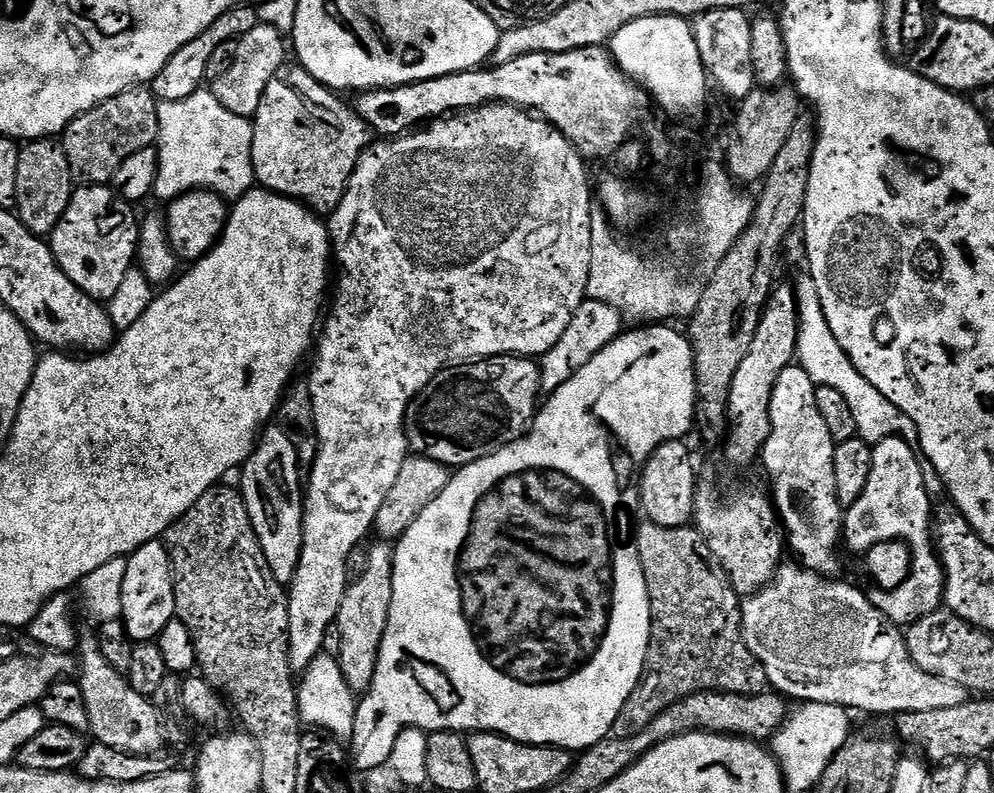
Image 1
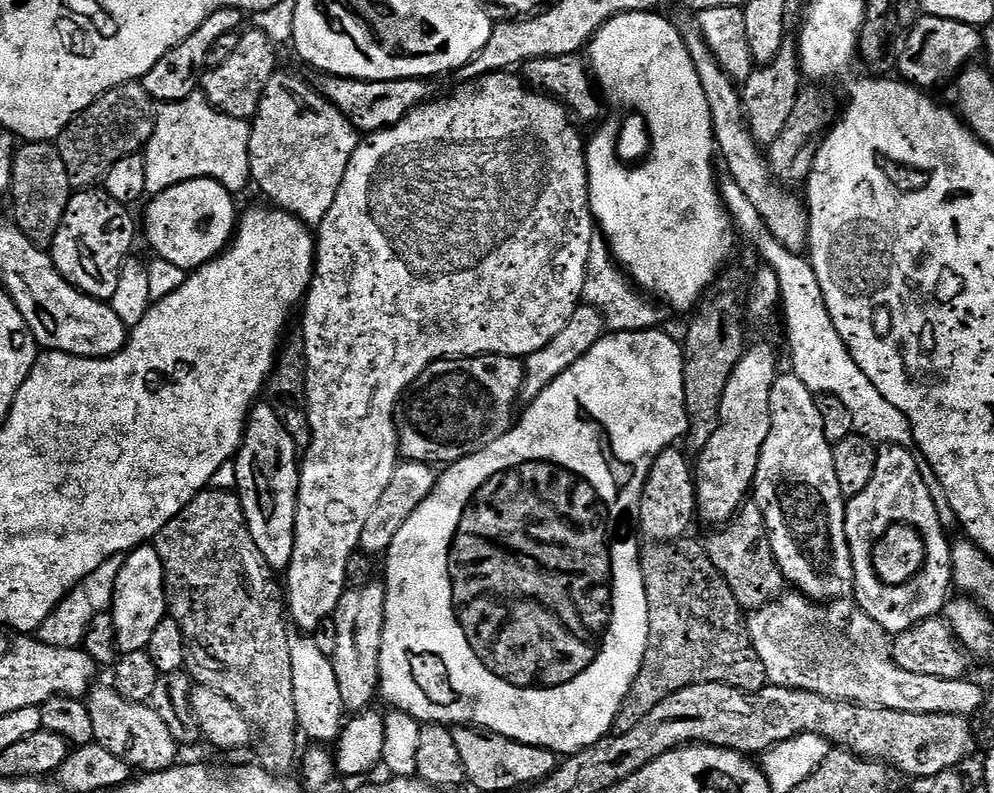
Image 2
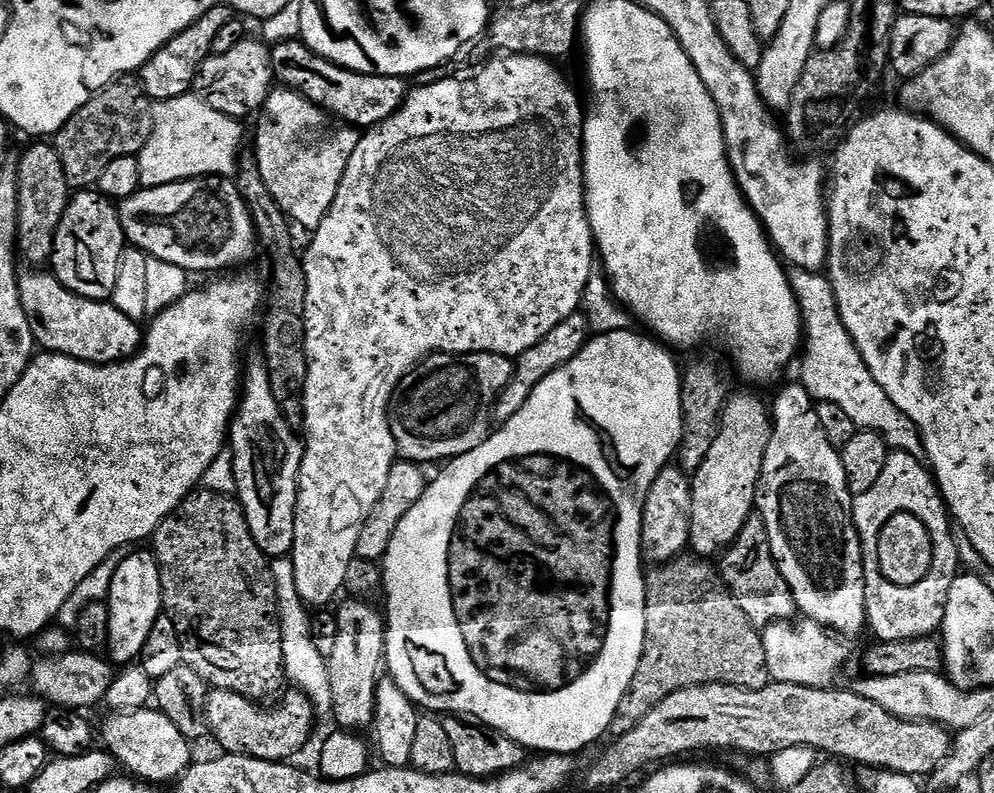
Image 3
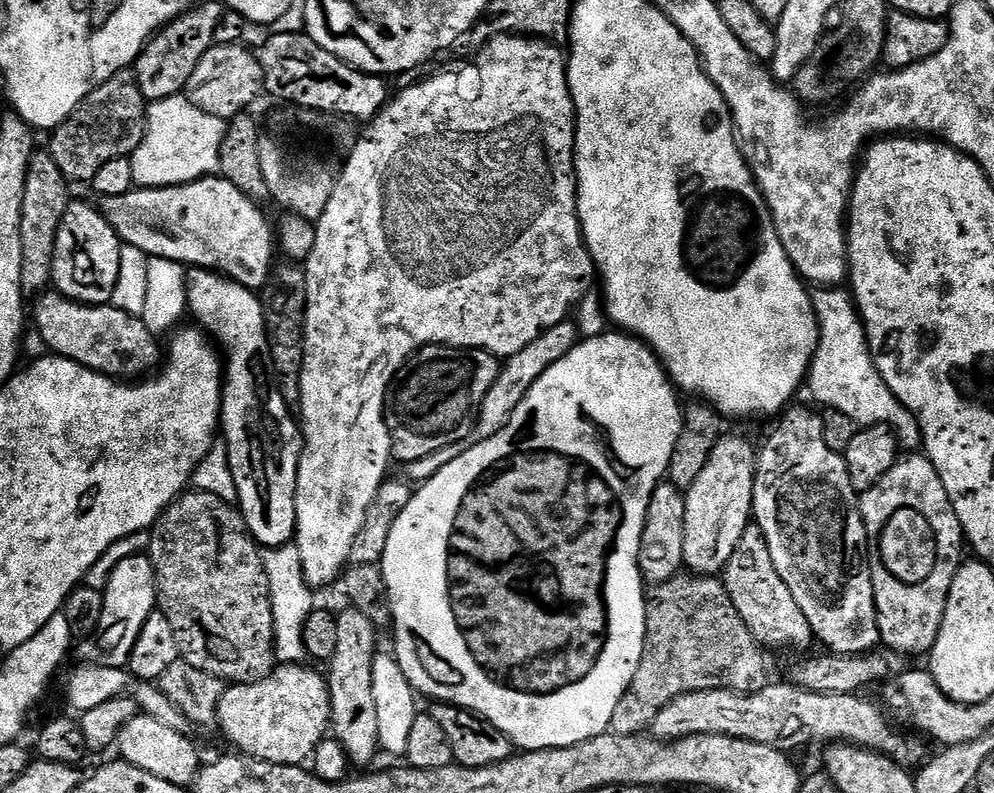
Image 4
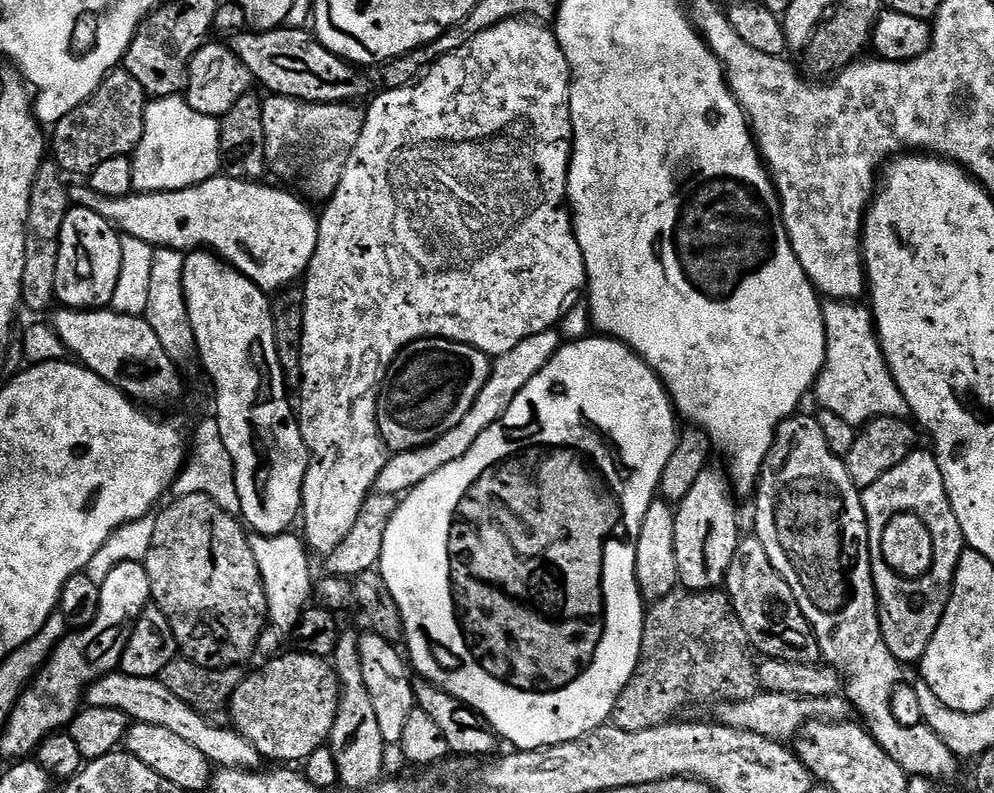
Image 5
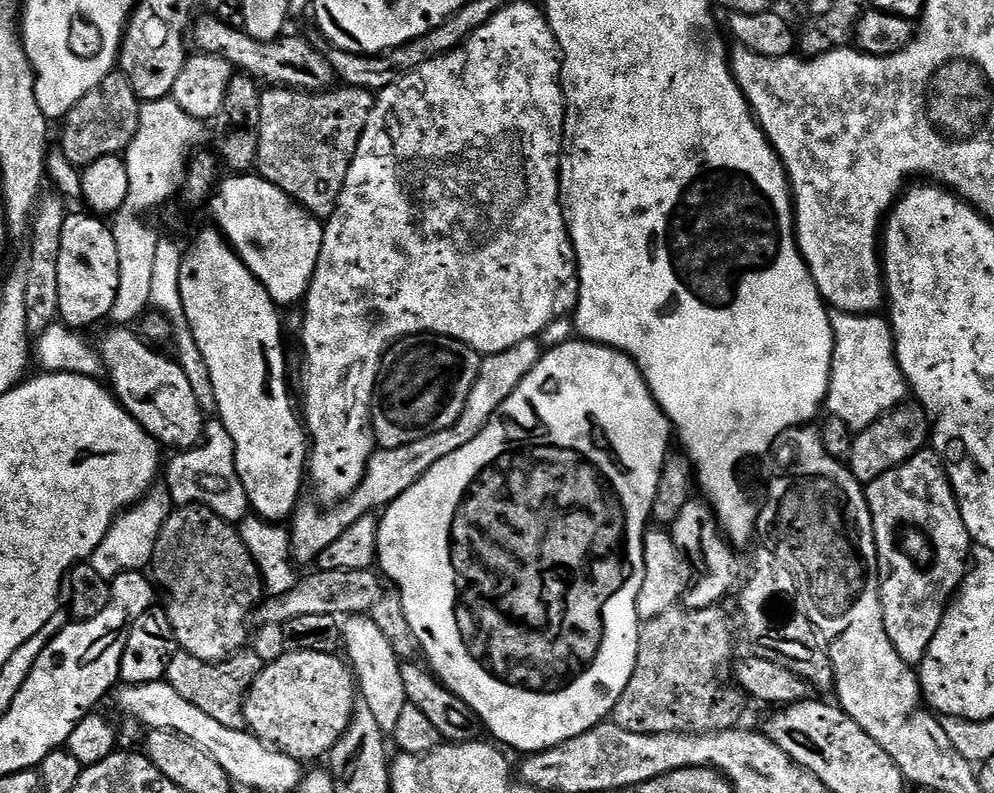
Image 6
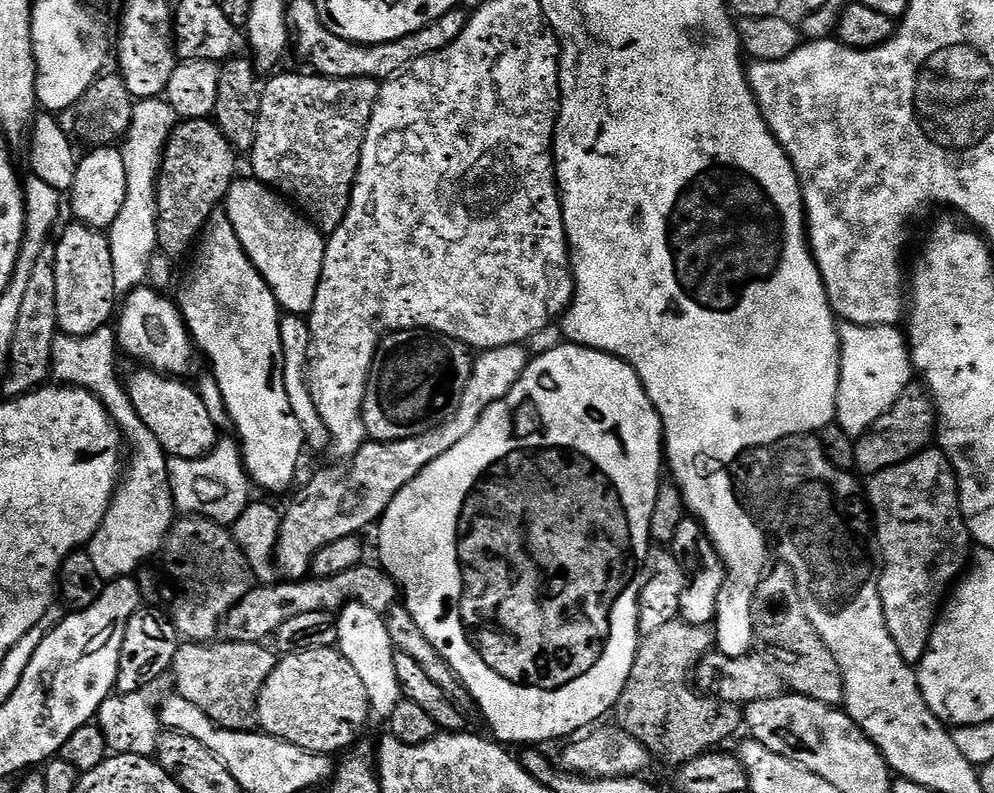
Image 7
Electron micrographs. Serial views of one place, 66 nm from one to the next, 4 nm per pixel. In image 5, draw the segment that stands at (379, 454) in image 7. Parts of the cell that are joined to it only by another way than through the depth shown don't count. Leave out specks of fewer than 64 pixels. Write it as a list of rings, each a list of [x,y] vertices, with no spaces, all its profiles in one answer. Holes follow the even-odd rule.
[[[547,328],[542,334],[530,334],[530,338],[522,338],[522,342],[518,342],[518,346],[510,350],[510,354],[495,357],[492,360],[490,378],[486,378],[486,386],[482,386],[478,398],[474,398],[474,406],[470,406],[470,414],[466,414],[466,418],[462,418],[462,422],[458,422],[454,430],[442,434],[442,438],[426,446],[406,452],[392,452],[385,459],[382,470],[378,474],[375,491],[397,498],[403,497],[422,482],[426,482],[430,474],[438,474],[442,466],[450,466],[450,462],[458,462],[458,458],[462,458],[462,454],[466,454],[466,450],[470,450],[470,446],[474,446],[474,442],[478,442],[478,438],[482,438],[482,434],[486,434],[490,426],[500,423],[510,402],[518,398],[522,386],[526,386],[526,382],[530,382],[530,378],[534,378],[534,374],[538,374],[538,370],[542,370],[542,366],[546,366],[550,358],[554,358],[554,354],[561,346],[562,337],[559,331],[556,328]]]

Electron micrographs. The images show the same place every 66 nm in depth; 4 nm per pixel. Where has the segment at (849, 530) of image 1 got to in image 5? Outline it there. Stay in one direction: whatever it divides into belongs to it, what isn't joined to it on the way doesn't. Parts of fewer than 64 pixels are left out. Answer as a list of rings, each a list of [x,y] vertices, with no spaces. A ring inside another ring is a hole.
[[[912,451],[906,459],[898,462],[898,466],[894,466],[894,470],[882,474],[874,486],[860,493],[868,523],[872,577],[881,610],[880,633],[890,654],[894,654],[894,658],[904,666],[915,665],[926,654],[926,646],[930,646],[930,638],[934,638],[934,630],[938,630],[938,622],[942,622],[942,614],[948,599],[952,597],[952,583],[960,556],[966,547],[962,526],[958,526],[958,518],[954,518],[954,510],[942,482],[942,470],[935,455],[931,451],[920,451]],[[903,512],[922,518],[934,542],[934,562],[930,570],[913,580],[908,576],[900,576],[891,568],[886,554],[882,552],[882,537],[886,535],[886,526],[890,526],[892,519]]]

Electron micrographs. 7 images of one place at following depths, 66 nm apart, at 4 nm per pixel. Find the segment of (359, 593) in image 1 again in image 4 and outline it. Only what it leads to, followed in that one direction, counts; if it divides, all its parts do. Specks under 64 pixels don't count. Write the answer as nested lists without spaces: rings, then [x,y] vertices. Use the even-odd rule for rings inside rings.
[[[353,606],[346,607],[347,609],[343,613],[342,611],[337,615],[336,621],[338,622],[338,647],[334,650],[334,658],[327,661],[326,679],[328,681],[328,689],[330,690],[330,706],[332,707],[332,722],[330,725],[330,732],[334,739],[344,747],[344,753],[348,756],[349,765],[360,767],[360,770],[364,770],[368,763],[371,762],[375,756],[378,756],[380,752],[380,743],[378,742],[378,709],[374,702],[374,658],[378,654],[378,648],[376,648],[376,636],[378,636],[378,629],[373,626],[370,618],[366,614],[362,613]]]

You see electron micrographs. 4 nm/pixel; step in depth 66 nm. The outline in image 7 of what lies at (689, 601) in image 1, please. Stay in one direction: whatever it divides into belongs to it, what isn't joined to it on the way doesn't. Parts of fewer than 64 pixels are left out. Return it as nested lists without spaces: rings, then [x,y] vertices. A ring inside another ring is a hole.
[[[677,618],[674,622],[666,622],[666,626],[647,633],[636,647],[634,666],[630,670],[630,678],[626,678],[626,686],[618,698],[614,709],[615,723],[647,748],[653,757],[660,756],[664,748],[672,748],[664,756],[668,764],[679,766],[688,760],[698,758],[703,752],[715,749],[723,740],[728,740],[736,731],[741,731],[744,724],[744,713],[741,705],[731,704],[725,700],[707,695],[694,687],[694,673],[703,658],[714,648],[714,632],[703,624],[688,624]]]

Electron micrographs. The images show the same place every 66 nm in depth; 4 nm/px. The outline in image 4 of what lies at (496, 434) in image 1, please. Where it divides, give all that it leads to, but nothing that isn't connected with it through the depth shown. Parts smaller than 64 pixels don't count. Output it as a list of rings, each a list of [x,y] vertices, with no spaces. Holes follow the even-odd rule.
[[[431,344],[414,352],[392,379],[388,397],[384,399],[384,421],[392,435],[393,457],[401,462],[421,460],[426,458],[426,454],[467,441],[476,427],[482,402],[486,402],[486,394],[490,394],[490,386],[494,386],[501,367],[501,357],[494,354],[467,348],[447,348],[444,344]]]

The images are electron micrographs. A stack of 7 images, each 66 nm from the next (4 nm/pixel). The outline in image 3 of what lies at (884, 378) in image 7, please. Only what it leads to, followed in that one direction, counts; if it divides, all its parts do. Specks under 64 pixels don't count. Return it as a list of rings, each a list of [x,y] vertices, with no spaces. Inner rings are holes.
[[[797,268],[791,273],[790,279],[792,293],[796,295],[800,314],[804,318],[799,383],[804,385],[813,400],[842,407],[857,429],[877,432],[888,443],[889,449],[923,457],[924,445],[920,443],[920,432],[914,422],[910,422],[910,418],[906,418],[906,414],[902,414],[902,410],[898,410],[898,406],[886,398],[886,390],[874,382],[874,374],[870,374],[858,346],[842,322],[836,295],[827,275]]]

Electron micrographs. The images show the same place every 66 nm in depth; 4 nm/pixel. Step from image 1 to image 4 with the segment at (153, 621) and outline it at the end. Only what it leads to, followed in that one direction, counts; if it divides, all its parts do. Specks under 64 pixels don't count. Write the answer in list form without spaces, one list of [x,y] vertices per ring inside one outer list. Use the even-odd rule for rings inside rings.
[[[147,555],[131,556],[114,570],[108,579],[108,585],[102,589],[104,594],[104,609],[102,622],[93,636],[81,639],[80,660],[86,664],[101,664],[111,668],[124,668],[128,663],[134,644],[142,634],[146,618],[157,607],[156,598],[156,571],[151,559]]]

